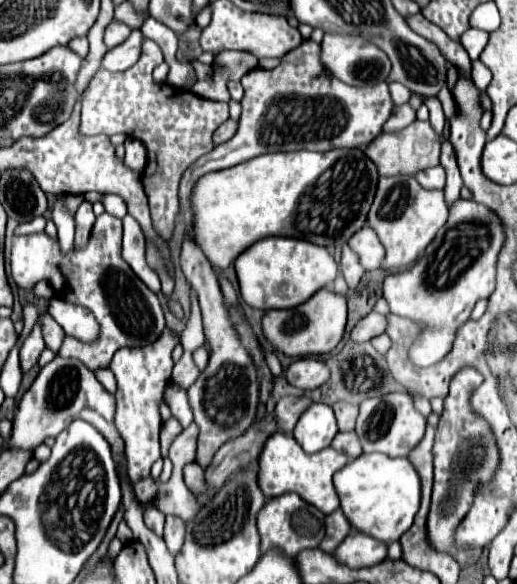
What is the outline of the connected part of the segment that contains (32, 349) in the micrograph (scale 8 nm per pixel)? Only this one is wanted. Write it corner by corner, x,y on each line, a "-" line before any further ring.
39,320
35,322
31,334
25,338
23,346
21,346
21,370
29,372
31,366
37,364
39,354
45,350
45,342
43,342
43,332
41,332
41,324

